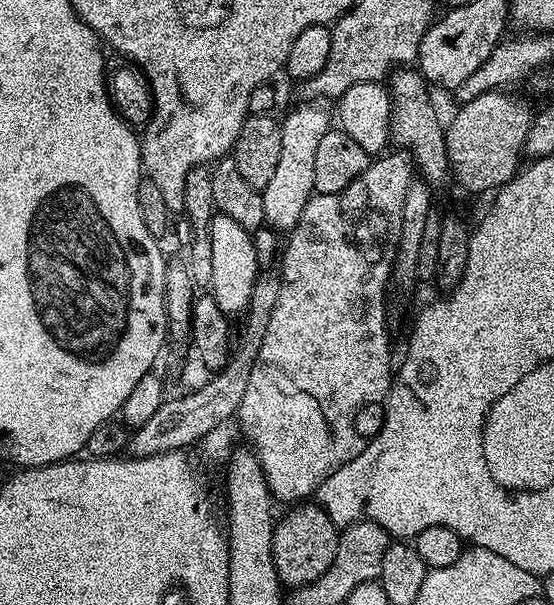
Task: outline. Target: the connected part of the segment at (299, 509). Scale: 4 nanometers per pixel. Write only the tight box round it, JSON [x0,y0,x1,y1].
[273,503,339,587]

